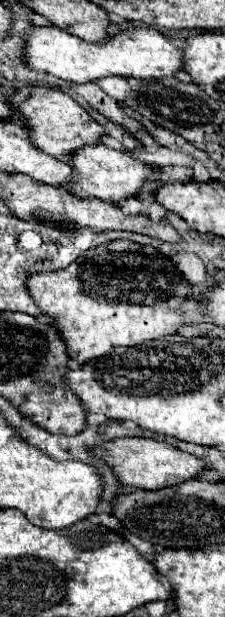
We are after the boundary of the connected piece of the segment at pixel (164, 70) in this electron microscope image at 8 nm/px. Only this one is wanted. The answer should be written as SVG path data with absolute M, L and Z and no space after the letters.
M36 26L26 36L26 64L68 82L94 82L106 76L126 78L176 78L184 72L184 50L154 28L126 28L104 44L84 42L56 26Z

